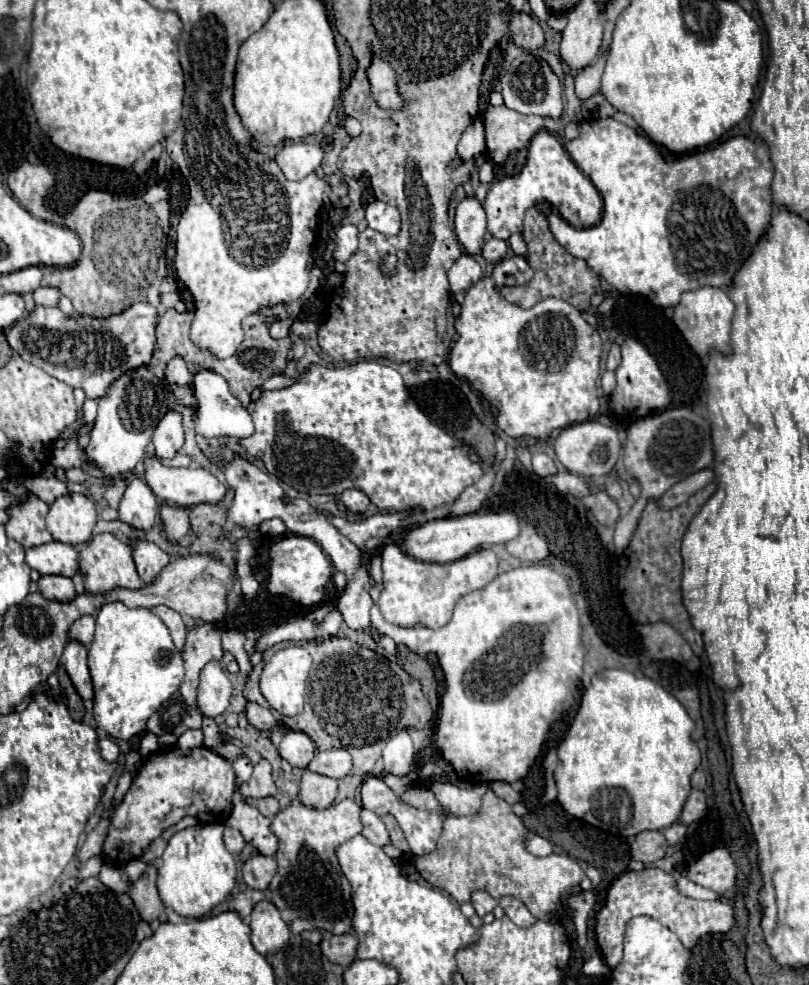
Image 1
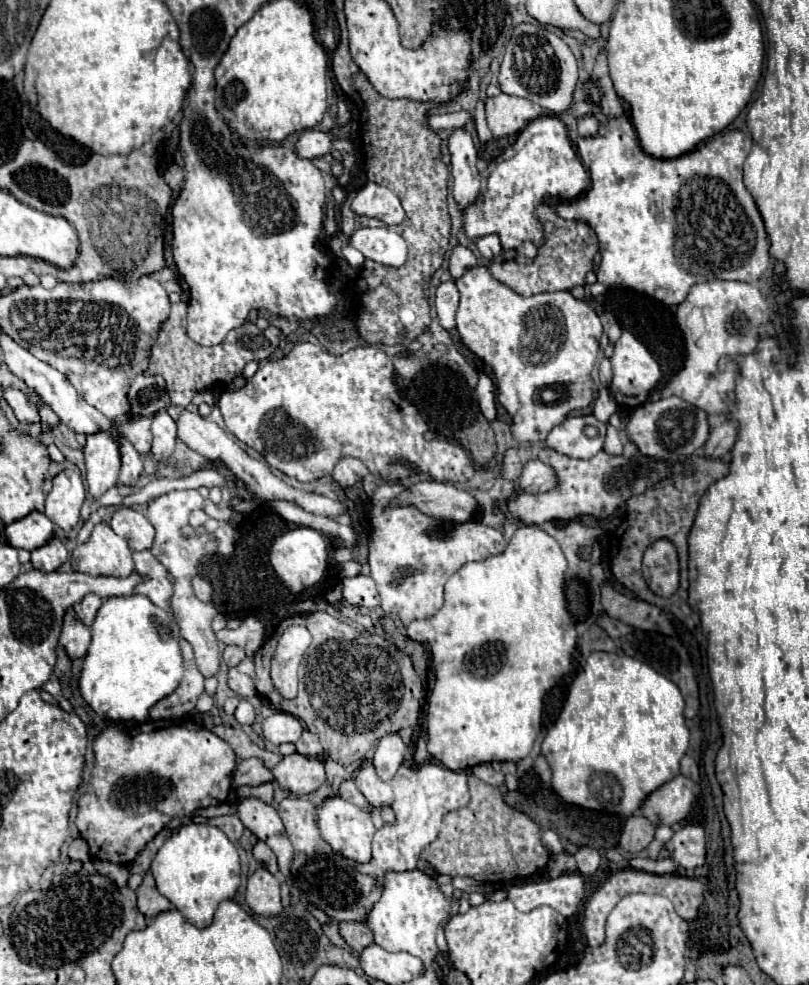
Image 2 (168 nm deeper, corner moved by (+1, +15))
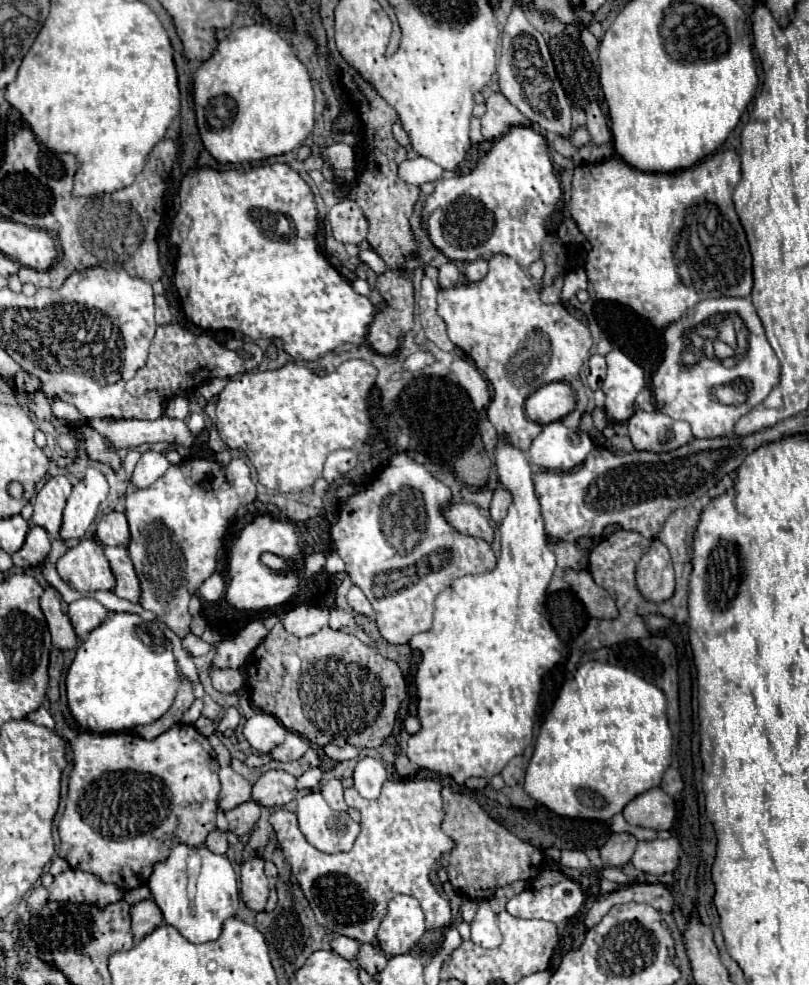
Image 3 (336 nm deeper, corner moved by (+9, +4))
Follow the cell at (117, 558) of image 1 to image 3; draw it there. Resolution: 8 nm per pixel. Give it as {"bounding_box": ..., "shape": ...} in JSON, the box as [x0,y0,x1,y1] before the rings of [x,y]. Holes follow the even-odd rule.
{"bounding_box":[57,538,115,592],"shape":[[[83,538],[57,560],[57,572],[71,588],[79,592],[113,590],[115,574],[105,558],[103,546],[93,538]]]}

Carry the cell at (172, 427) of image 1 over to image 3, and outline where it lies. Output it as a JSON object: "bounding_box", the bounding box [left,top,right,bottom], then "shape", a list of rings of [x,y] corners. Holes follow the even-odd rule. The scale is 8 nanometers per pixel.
{"bounding_box":[133,450,171,488],"shape":[[[147,450],[145,454],[141,454],[141,460],[135,466],[133,484],[137,488],[151,486],[157,478],[161,478],[169,470],[169,466],[171,466],[171,462],[167,460],[167,456],[159,454],[155,450]]]}

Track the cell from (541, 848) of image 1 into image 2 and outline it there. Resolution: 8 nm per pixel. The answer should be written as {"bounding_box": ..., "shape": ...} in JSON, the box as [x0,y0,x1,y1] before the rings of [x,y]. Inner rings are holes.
{"bounding_box":[543,831,563,855],"shape":[[[545,831],[543,833],[543,845],[553,853],[553,855],[559,855],[563,851],[563,845],[561,845],[561,839],[555,831]]]}

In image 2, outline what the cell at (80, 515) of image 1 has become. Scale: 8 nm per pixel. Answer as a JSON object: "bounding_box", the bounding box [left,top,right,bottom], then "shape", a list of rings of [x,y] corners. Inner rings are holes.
{"bounding_box":[45,469,85,531],"shape":[[[65,469],[53,479],[53,489],[45,499],[45,515],[63,531],[79,523],[79,509],[85,501],[85,483],[79,471]]]}

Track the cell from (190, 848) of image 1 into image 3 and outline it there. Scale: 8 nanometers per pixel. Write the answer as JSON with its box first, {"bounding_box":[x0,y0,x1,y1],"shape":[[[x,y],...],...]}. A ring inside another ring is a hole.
{"bounding_box":[147,844,239,944],"shape":[[[177,844],[163,862],[155,864],[147,888],[161,908],[165,922],[175,926],[193,944],[215,940],[221,934],[225,918],[235,916],[239,906],[237,876],[231,862],[227,856],[213,854],[205,844],[197,848]]]}

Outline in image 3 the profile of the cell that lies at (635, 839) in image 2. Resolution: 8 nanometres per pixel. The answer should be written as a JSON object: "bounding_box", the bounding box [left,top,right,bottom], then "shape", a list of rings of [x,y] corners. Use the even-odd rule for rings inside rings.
{"bounding_box":[599,832,637,866],"shape":[[[625,832],[625,834],[611,834],[599,852],[601,852],[601,858],[605,864],[623,866],[631,860],[635,848],[637,848],[635,836]]]}

